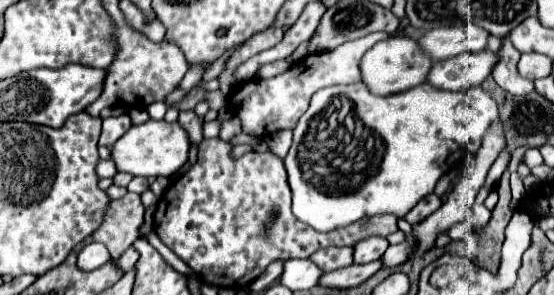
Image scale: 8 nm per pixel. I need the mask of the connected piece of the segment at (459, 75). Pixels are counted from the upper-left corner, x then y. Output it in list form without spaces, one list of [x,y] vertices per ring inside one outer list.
[[[488,51],[460,53],[448,61],[436,61],[432,65],[432,71],[428,71],[426,83],[448,91],[464,91],[470,87],[478,87],[492,73],[496,61],[496,53]]]

